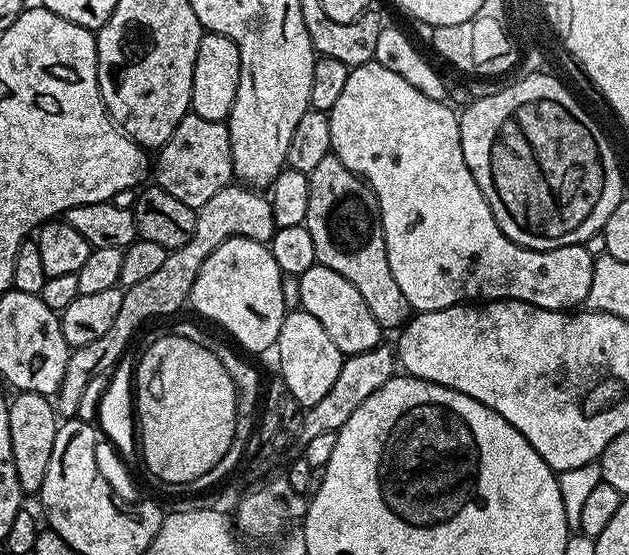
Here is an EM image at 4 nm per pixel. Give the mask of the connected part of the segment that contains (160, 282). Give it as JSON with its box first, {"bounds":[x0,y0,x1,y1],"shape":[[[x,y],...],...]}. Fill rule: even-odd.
{"bounds":[53,183,277,418],"shape":[[[232,183],[217,191],[217,195],[209,199],[209,203],[197,210],[193,239],[189,239],[185,247],[170,250],[164,265],[155,274],[149,275],[149,279],[141,283],[130,286],[124,292],[121,311],[117,315],[117,320],[113,322],[113,327],[109,327],[109,331],[105,331],[101,339],[93,339],[93,343],[85,347],[70,350],[65,367],[65,379],[61,379],[61,387],[53,401],[60,418],[78,418],[81,395],[85,395],[85,387],[89,387],[92,379],[110,374],[114,370],[126,354],[123,352],[126,351],[131,336],[138,331],[139,325],[145,324],[150,317],[167,317],[170,313],[177,312],[182,305],[188,304],[201,263],[205,263],[205,259],[209,259],[209,255],[213,255],[213,251],[217,251],[221,243],[225,243],[231,237],[248,237],[254,241],[270,242],[277,226],[273,219],[270,200],[259,193],[262,192],[242,183]]]}

